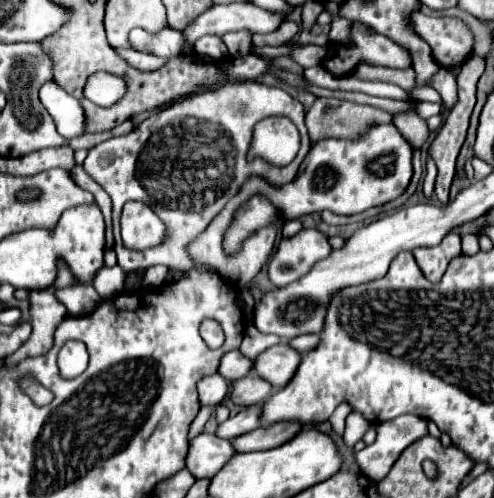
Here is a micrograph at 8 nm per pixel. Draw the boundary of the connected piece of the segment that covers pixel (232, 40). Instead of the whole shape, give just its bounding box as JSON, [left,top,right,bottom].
[221,29,251,55]

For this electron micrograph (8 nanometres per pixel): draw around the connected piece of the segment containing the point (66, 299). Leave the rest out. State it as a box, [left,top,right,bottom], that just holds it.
[57,285,95,315]

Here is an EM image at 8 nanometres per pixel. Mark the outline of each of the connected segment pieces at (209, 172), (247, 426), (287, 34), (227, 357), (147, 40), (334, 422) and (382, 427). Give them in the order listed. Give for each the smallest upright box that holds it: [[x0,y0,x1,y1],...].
[[83,81,311,271],[217,403,263,439],[252,21,299,47],[217,349,253,381],[129,27,183,57],[329,405,351,435],[355,415,427,481]]

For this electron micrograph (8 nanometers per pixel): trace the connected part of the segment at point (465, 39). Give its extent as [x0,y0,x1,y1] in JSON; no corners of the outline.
[413,13,473,67]

